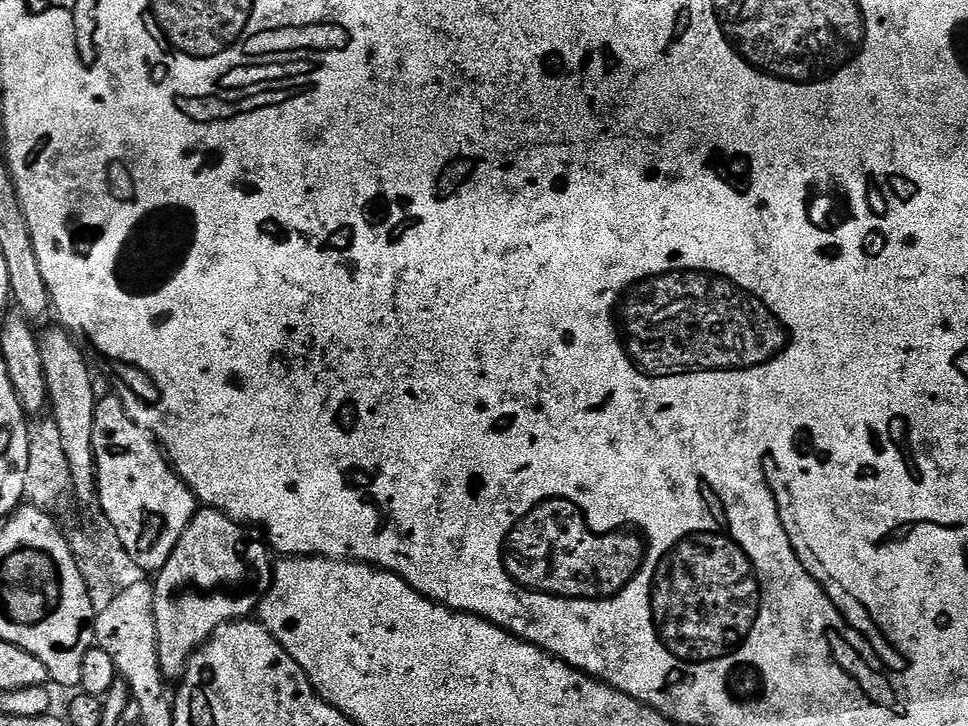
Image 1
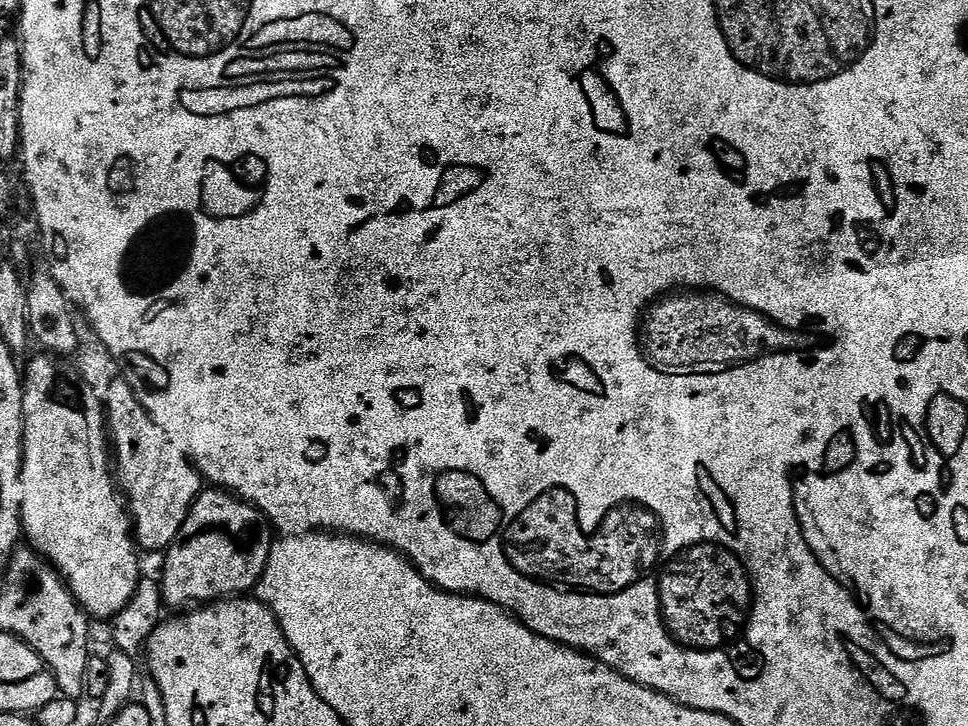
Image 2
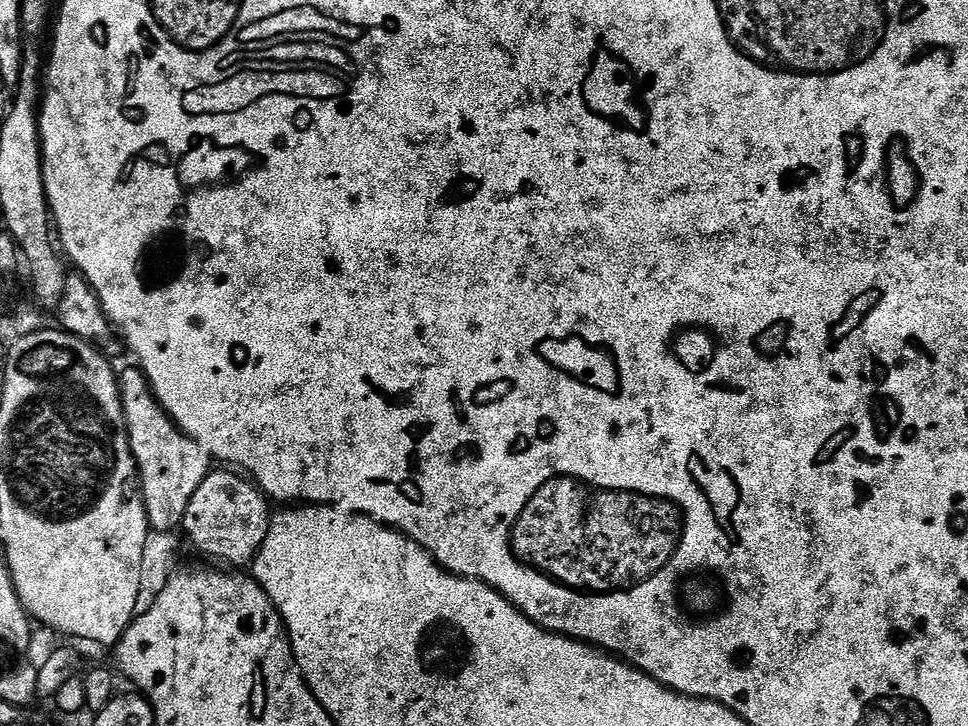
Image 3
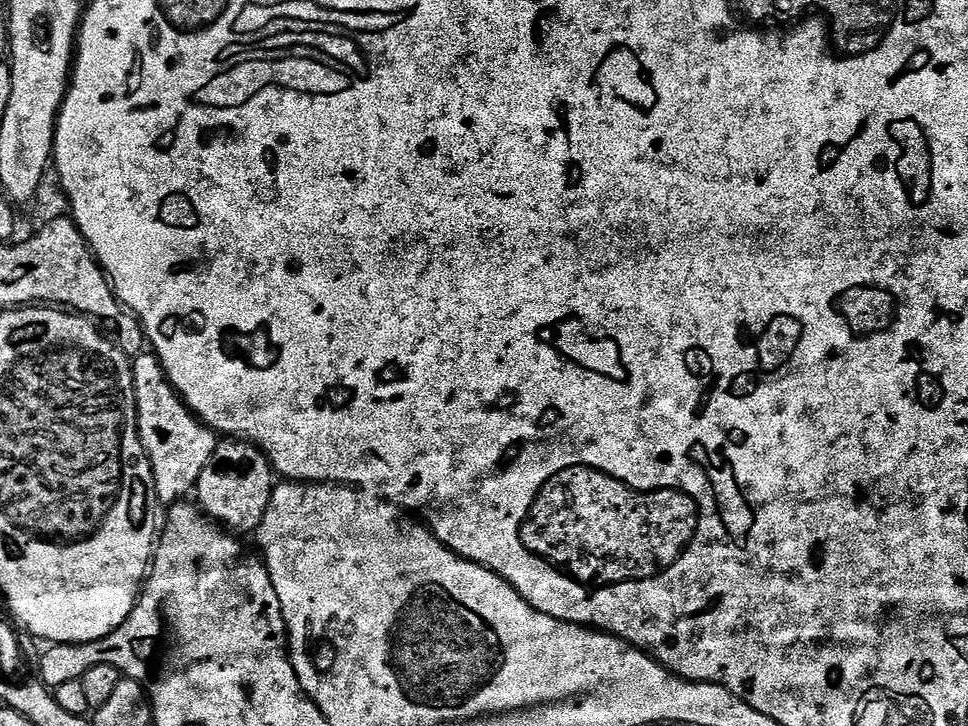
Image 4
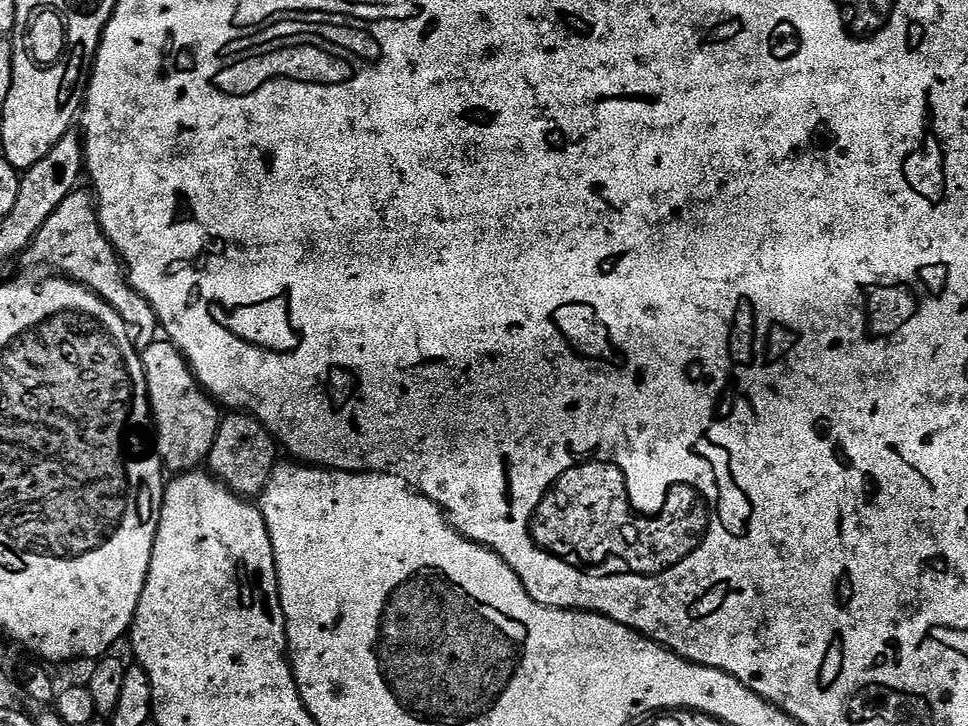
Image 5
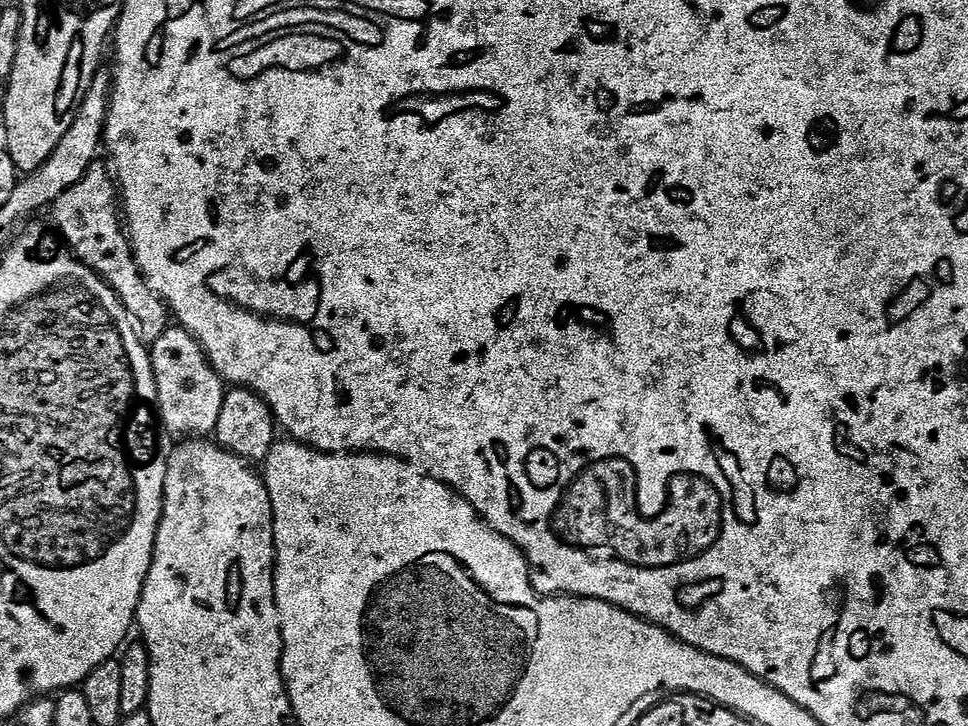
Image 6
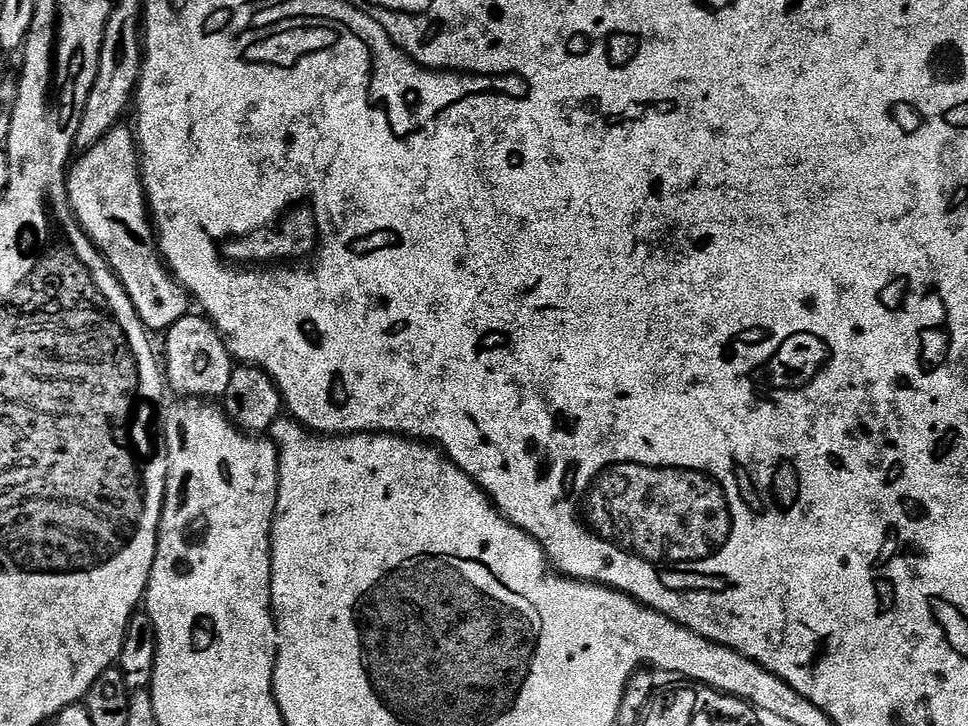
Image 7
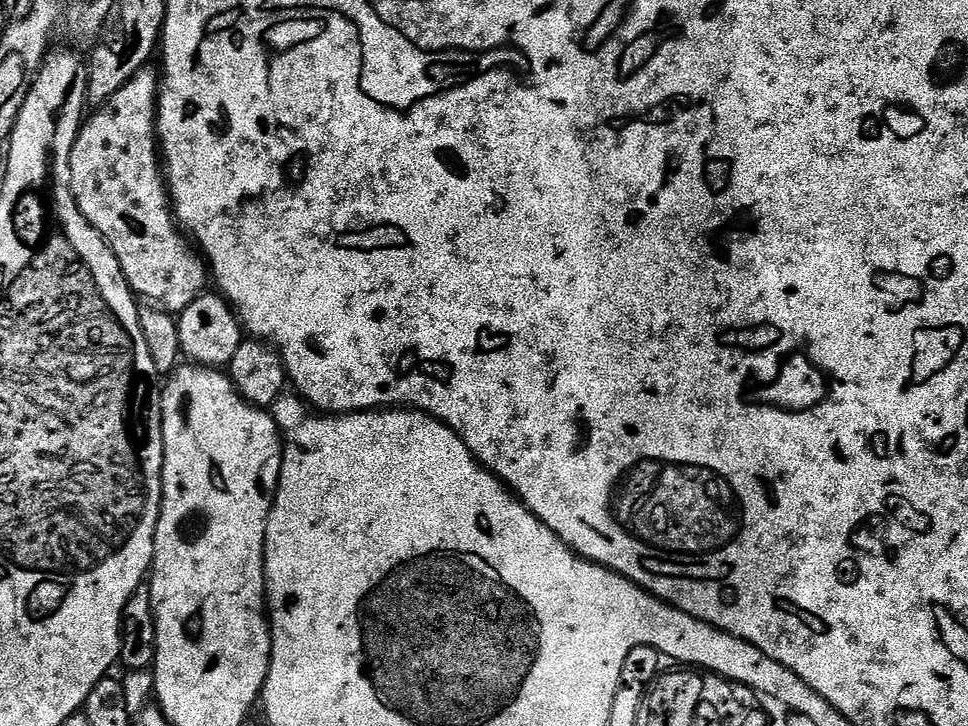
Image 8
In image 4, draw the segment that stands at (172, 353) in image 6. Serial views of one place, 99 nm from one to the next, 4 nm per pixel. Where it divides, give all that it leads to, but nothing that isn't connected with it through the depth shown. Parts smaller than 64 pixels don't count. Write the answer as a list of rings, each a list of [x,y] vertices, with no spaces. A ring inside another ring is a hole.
[[[156,355],[135,357],[132,360],[132,373],[138,434],[154,470],[156,498],[161,505],[171,506],[183,501],[187,497],[184,495],[187,492],[189,495],[195,489],[202,470],[206,470],[206,462],[210,462],[214,454],[218,436],[190,411],[184,399],[172,387]]]

